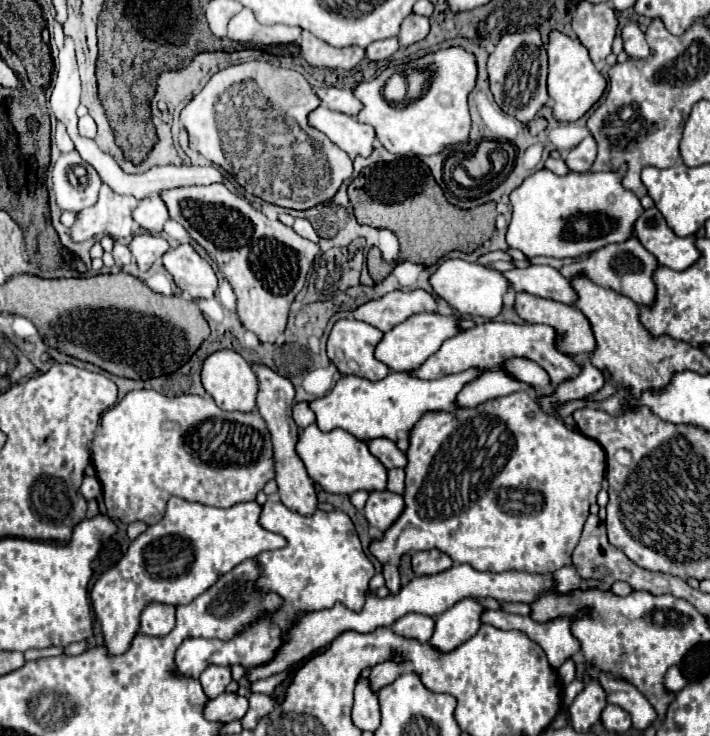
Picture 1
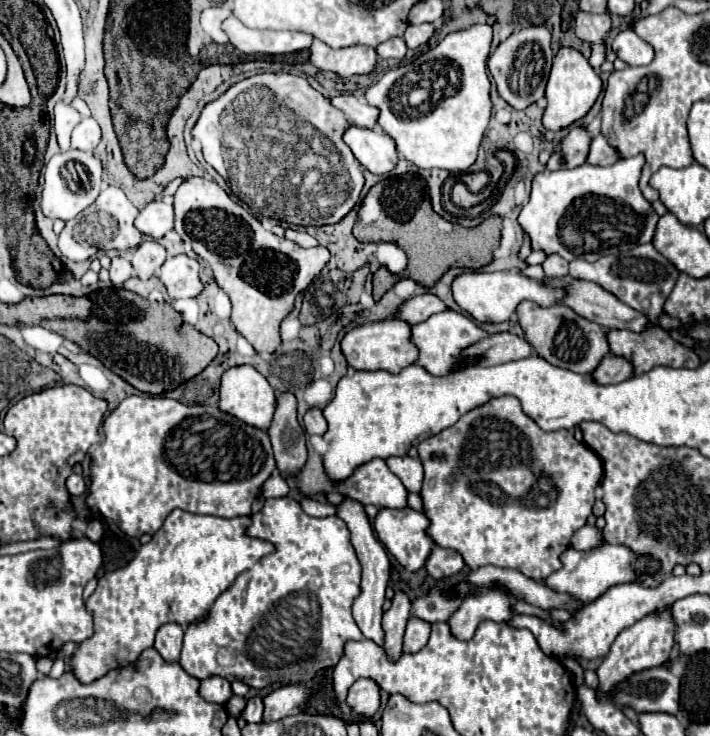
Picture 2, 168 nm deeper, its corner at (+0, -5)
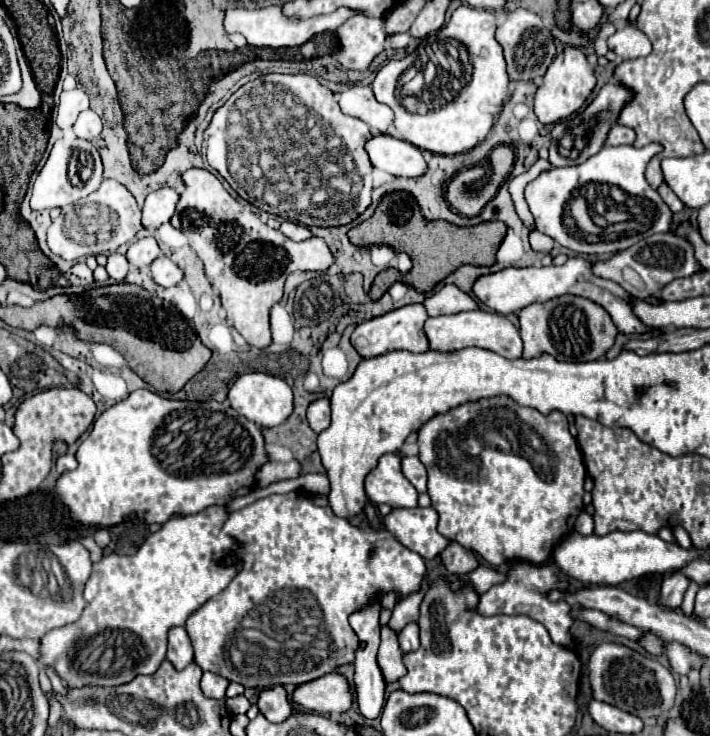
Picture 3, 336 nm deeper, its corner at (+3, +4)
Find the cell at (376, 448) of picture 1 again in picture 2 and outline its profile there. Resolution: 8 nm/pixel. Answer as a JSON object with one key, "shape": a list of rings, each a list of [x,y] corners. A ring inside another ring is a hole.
{"shape":[[[404,455],[404,457],[390,457],[390,459],[386,459],[386,463],[388,463],[390,471],[404,483],[404,487],[408,491],[420,493],[424,471],[422,471],[422,463],[418,459]]]}

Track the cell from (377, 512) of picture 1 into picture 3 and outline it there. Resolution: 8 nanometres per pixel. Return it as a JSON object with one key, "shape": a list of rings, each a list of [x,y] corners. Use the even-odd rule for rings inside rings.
{"shape":[[[393,508],[383,526],[411,552],[423,558],[435,558],[445,546],[447,538],[437,532],[437,512],[433,508]]]}

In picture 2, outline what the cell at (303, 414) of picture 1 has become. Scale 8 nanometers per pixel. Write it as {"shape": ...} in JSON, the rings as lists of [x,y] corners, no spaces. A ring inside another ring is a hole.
{"shape":[[[308,409],[308,413],[304,415],[304,427],[308,435],[324,435],[328,429],[328,423],[320,409]]]}

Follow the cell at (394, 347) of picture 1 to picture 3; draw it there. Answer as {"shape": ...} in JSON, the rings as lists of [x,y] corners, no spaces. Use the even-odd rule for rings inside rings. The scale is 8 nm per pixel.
{"shape":[[[469,310],[457,314],[441,314],[435,318],[427,318],[425,334],[429,338],[429,348],[435,352],[459,352],[461,348],[485,348],[505,358],[519,358],[523,352],[519,330],[505,318],[495,312]]]}

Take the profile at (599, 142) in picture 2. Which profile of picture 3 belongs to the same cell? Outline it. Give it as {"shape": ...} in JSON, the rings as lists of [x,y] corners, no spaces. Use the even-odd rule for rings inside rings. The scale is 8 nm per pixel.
{"shape":[[[613,124],[613,128],[609,130],[609,136],[605,140],[607,146],[621,146],[621,144],[633,144],[635,140],[635,132],[627,126],[619,126],[619,124]]]}

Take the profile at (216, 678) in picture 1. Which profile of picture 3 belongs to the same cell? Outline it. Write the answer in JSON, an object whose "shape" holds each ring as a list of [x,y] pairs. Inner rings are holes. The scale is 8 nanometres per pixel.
{"shape":[[[203,672],[203,678],[201,678],[201,690],[205,696],[209,698],[225,698],[225,690],[229,686],[229,680],[225,680],[223,676],[219,674],[213,674],[213,672]]]}

